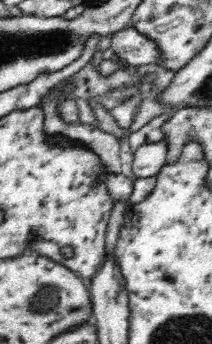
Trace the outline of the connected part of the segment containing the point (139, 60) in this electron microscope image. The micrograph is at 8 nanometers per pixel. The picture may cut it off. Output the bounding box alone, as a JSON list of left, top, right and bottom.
[110,25,160,67]

